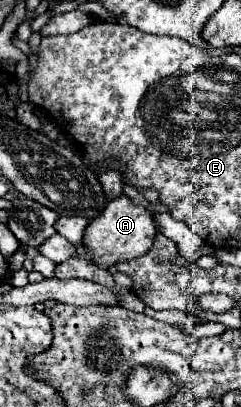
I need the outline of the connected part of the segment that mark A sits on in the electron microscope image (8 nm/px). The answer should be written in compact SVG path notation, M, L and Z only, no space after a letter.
M121 195L109 201L107 207L101 211L101 215L97 215L97 219L89 221L85 229L83 247L91 255L91 263L99 265L101 269L109 269L111 265L117 265L121 261L129 261L129 259L145 255L149 247L153 245L155 233L157 231L155 231L153 215L141 205L133 205L129 197Z

